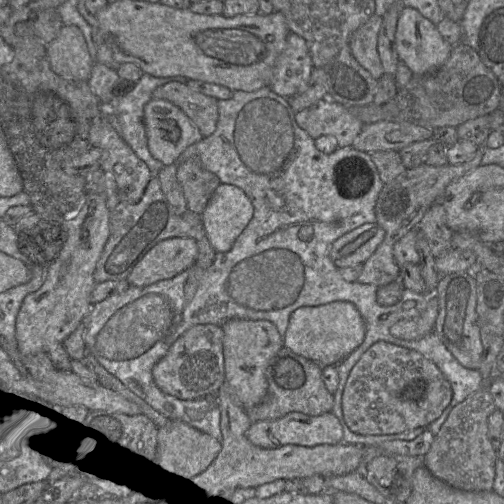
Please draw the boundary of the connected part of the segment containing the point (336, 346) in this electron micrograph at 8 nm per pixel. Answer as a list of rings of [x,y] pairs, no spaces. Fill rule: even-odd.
[[[338,301],[295,310],[290,316],[289,325],[283,337],[283,346],[324,368],[336,366],[342,362],[362,344],[365,333],[364,320],[355,305]]]

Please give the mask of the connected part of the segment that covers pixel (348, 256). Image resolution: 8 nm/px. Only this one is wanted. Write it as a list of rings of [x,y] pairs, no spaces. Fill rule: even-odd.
[[[377,223],[364,224],[335,240],[330,258],[338,269],[363,264],[375,252],[385,237]]]

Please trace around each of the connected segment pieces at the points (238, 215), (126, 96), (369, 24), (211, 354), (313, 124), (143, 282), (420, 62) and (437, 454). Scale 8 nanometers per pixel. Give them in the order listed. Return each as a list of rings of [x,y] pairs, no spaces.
[[[221,183],[201,213],[205,233],[213,249],[228,252],[253,214],[253,204],[242,189]]]
[[[144,73],[141,79],[135,84],[124,85],[128,82],[123,82],[123,93],[119,94],[115,92],[111,104],[104,106],[115,114],[122,130],[122,138],[131,147],[136,156],[148,166],[153,176],[157,176],[159,171],[162,169],[163,164],[155,159],[149,151],[144,125],[144,107],[146,103],[153,98],[152,93],[154,89],[169,82],[188,83],[188,81],[184,79],[184,76],[155,77]]]
[[[373,14],[349,38],[349,47],[353,57],[377,81],[384,74],[377,51],[377,40],[381,23],[382,17]]]
[[[215,324],[195,325],[184,332],[154,365],[155,384],[165,393],[181,400],[216,394],[225,384],[223,330]]]
[[[329,99],[298,111],[295,119],[314,140],[331,136],[340,148],[351,147],[364,125],[347,107]]]
[[[169,238],[158,242],[133,268],[127,278],[130,286],[144,287],[175,277],[196,263],[197,240]]]
[[[411,7],[401,9],[396,23],[394,41],[399,61],[407,66],[414,76],[437,70],[448,59],[453,48],[453,45],[448,44],[441,38],[435,24]]]
[[[487,388],[471,394],[457,404],[434,436],[422,464],[446,484],[464,491],[491,491],[495,478],[497,451],[488,440],[488,417],[496,410]]]

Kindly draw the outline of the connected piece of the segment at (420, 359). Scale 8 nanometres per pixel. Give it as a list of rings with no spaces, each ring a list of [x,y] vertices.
[[[378,341],[364,352],[348,376],[342,394],[342,414],[355,434],[392,435],[428,427],[451,399],[451,385],[432,361],[412,349]]]

